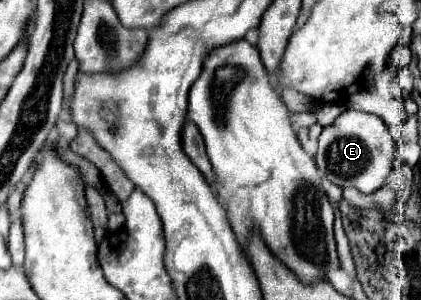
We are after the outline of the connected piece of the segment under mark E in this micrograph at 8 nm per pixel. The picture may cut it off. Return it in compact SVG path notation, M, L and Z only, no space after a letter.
M346 110L330 126L322 130L316 164L320 170L324 170L326 178L336 186L340 188L352 186L364 194L370 194L384 186L386 178L392 174L394 158L396 146L390 128L374 114Z

